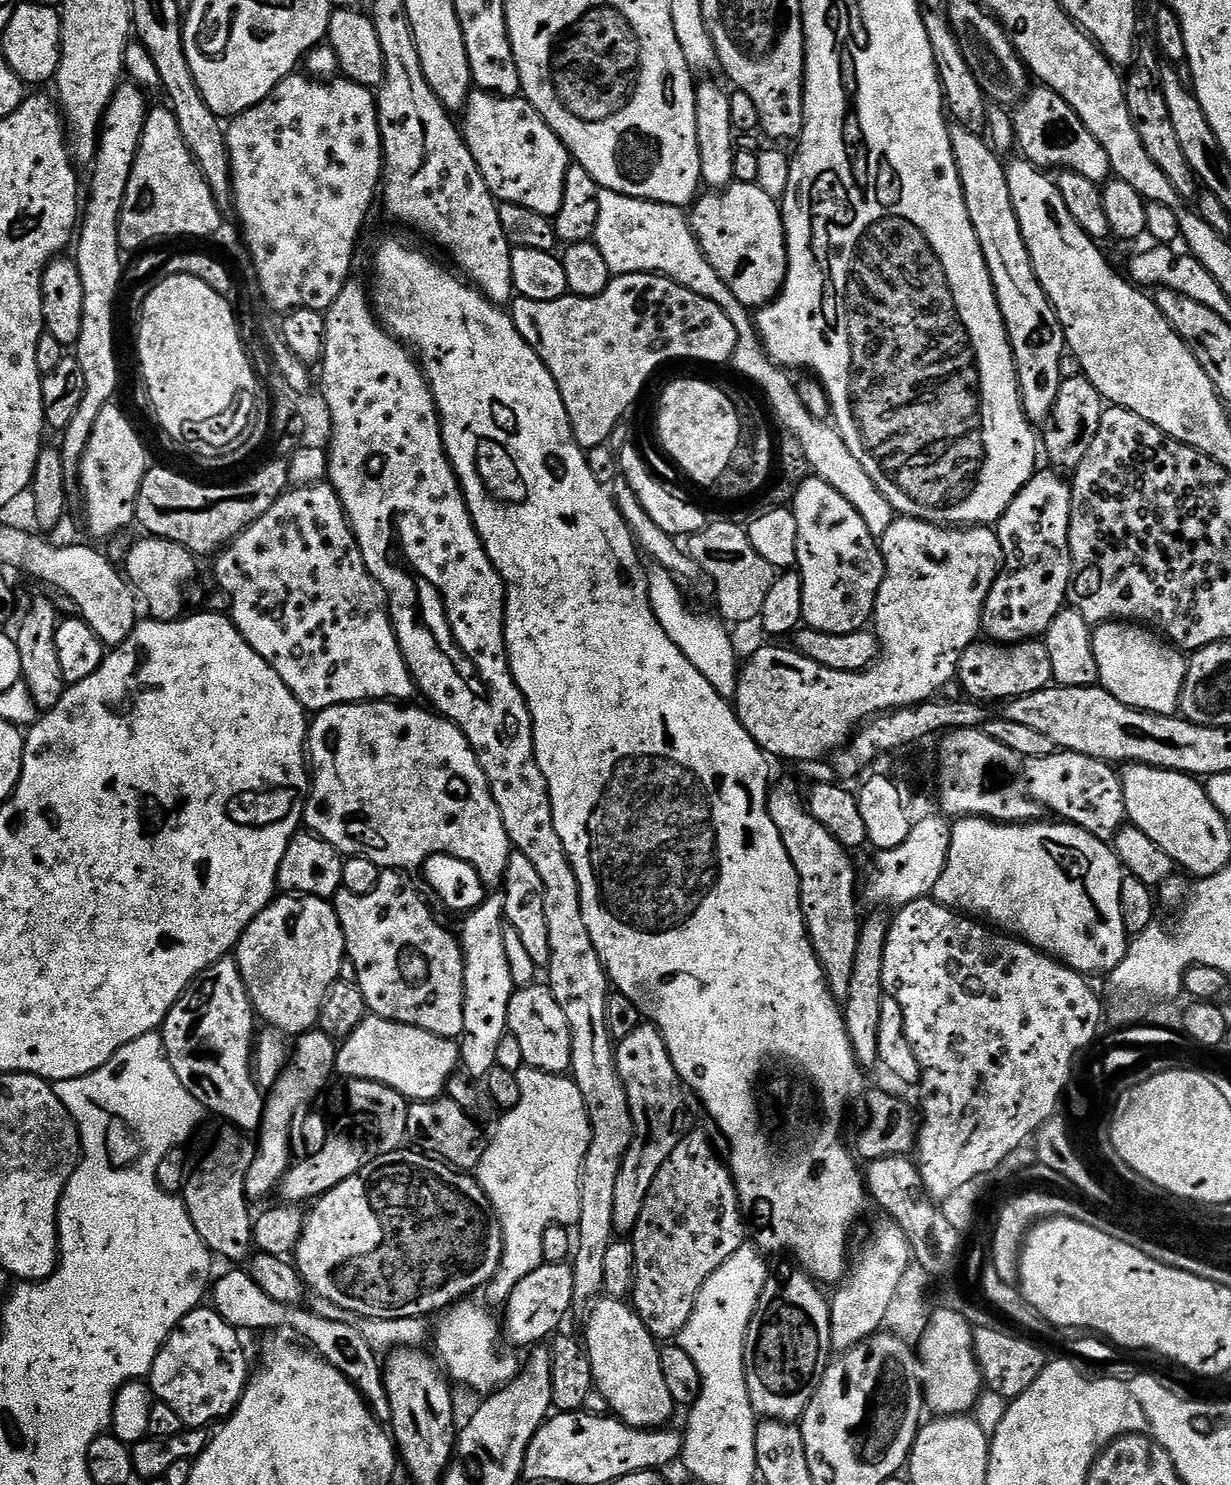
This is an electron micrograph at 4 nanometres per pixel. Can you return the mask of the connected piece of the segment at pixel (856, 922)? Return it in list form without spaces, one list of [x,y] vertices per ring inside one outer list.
[[[786,778],[771,787],[767,810],[768,819],[774,822],[776,833],[782,838],[784,852],[790,855],[794,870],[800,879],[800,909],[804,915],[804,924],[808,928],[808,937],[812,940],[812,949],[816,952],[833,996],[842,1002],[850,994],[850,978],[854,978],[854,954],[858,950],[862,923],[862,916],[856,913],[856,868],[852,865],[849,857],[851,855],[821,823],[813,818],[804,805],[803,795],[800,796],[794,781]]]

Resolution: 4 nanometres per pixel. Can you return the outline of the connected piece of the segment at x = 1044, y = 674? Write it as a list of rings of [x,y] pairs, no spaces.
[[[1039,639],[1024,640],[1012,645],[977,640],[963,651],[956,680],[964,688],[963,693],[976,702],[1006,702],[1026,694],[1037,693],[1053,683],[1049,648]]]

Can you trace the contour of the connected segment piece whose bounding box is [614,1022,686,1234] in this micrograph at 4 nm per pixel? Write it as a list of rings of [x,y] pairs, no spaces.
[[[641,1022],[634,1034],[619,1041],[615,1049],[616,1069],[630,1102],[636,1136],[626,1154],[626,1162],[622,1162],[622,1174],[618,1174],[618,1186],[614,1189],[614,1226],[617,1233],[630,1234],[636,1228],[638,1214],[642,1214],[654,1177],[662,1170],[662,1162],[674,1154],[674,1146],[680,1141],[680,1115],[684,1112],[686,1089],[678,1070],[674,1070],[674,1062],[670,1062],[666,1042],[655,1024]]]

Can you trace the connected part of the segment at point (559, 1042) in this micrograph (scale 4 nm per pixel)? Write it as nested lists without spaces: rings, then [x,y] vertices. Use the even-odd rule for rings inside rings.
[[[537,982],[513,991],[508,1011],[508,1031],[518,1038],[527,1067],[557,1074],[567,1073],[571,1069],[570,1022],[566,1022],[566,1014],[562,1014],[562,1006],[558,1006],[551,988],[543,983]]]

